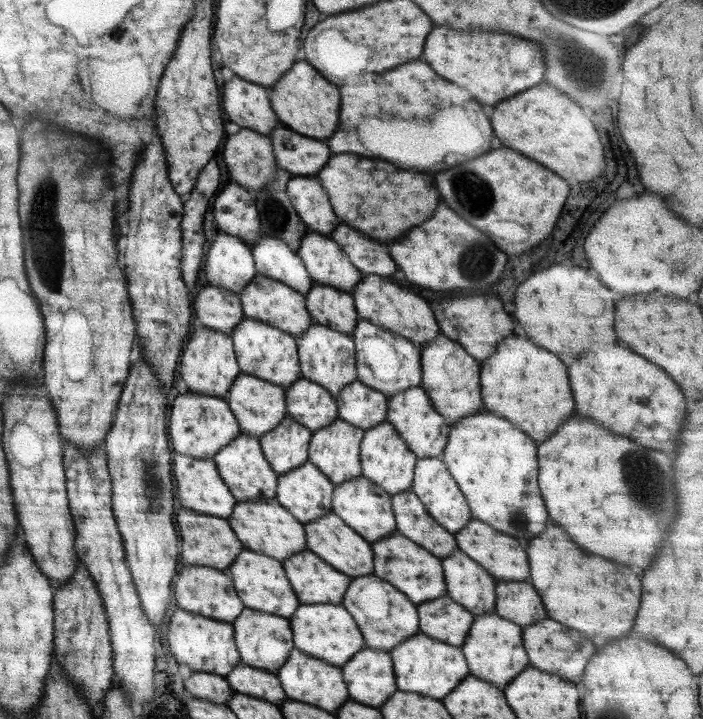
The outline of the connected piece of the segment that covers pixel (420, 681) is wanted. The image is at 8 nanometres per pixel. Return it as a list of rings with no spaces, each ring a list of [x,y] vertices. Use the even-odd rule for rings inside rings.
[[[418,632],[401,644],[395,645],[389,654],[393,660],[395,684],[401,692],[415,692],[421,696],[431,696],[433,700],[441,700],[459,684],[459,680],[463,680],[463,676],[468,675],[465,659],[459,648],[451,648],[451,645],[433,640],[423,633]]]

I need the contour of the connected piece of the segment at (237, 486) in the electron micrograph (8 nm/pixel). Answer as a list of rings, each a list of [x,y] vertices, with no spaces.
[[[246,434],[237,435],[227,446],[220,448],[212,459],[223,484],[227,485],[237,502],[275,498],[278,475],[264,459],[259,441],[255,437]]]

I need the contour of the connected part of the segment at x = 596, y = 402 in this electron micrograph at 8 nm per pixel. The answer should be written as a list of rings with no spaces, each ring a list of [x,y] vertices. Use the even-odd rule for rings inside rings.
[[[607,346],[597,352],[585,352],[567,368],[567,374],[579,416],[591,418],[609,432],[619,432],[653,450],[677,448],[685,420],[685,398],[663,370],[629,350]]]

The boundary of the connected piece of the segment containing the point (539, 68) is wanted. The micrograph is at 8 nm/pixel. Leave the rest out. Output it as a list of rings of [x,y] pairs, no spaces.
[[[433,28],[423,46],[421,58],[429,68],[445,78],[451,84],[465,88],[477,102],[495,106],[501,100],[519,94],[527,88],[537,85],[543,78],[543,58],[537,58],[537,64],[531,64],[523,72],[515,72],[507,60],[507,48],[513,46],[515,38],[505,34],[487,34],[487,32],[453,32],[449,28]]]

